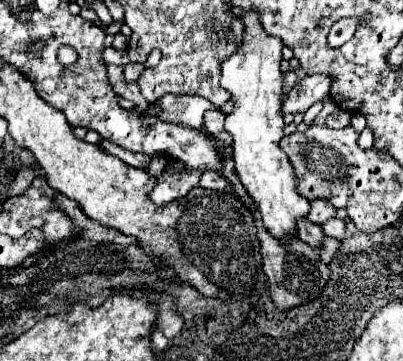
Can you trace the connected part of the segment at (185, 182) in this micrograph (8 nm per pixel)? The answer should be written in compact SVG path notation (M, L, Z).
M169 155L155 157L145 171L159 179L155 189L149 193L151 201L157 205L165 205L173 199L187 195L189 189L199 185L199 177L201 177L201 171L193 171Z

